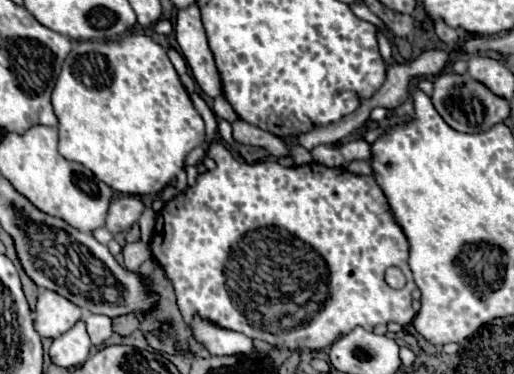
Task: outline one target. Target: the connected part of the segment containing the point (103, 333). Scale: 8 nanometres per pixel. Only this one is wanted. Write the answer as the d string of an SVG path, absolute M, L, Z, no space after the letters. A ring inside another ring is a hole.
M85 314L85 324L87 324L87 334L91 338L93 346L103 344L111 334L111 318L109 316L101 316L101 314Z

